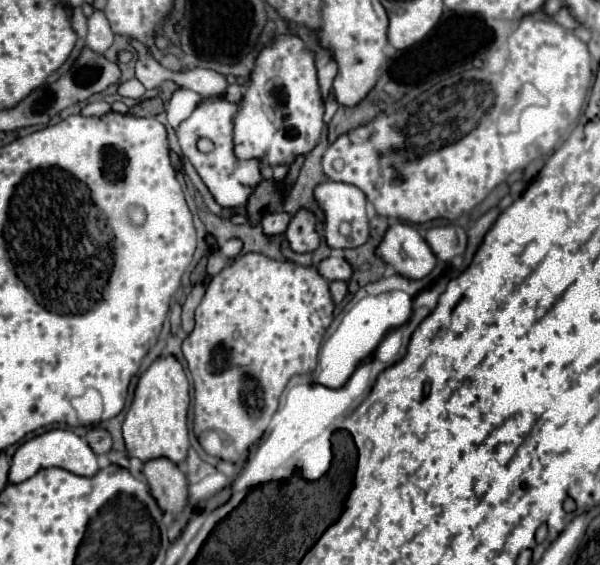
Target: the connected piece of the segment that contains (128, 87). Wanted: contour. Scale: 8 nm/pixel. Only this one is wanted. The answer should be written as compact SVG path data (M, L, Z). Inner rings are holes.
M131 79L119 85L119 95L121 97L131 97L131 99L141 99L141 95L145 93L145 87L139 79Z

